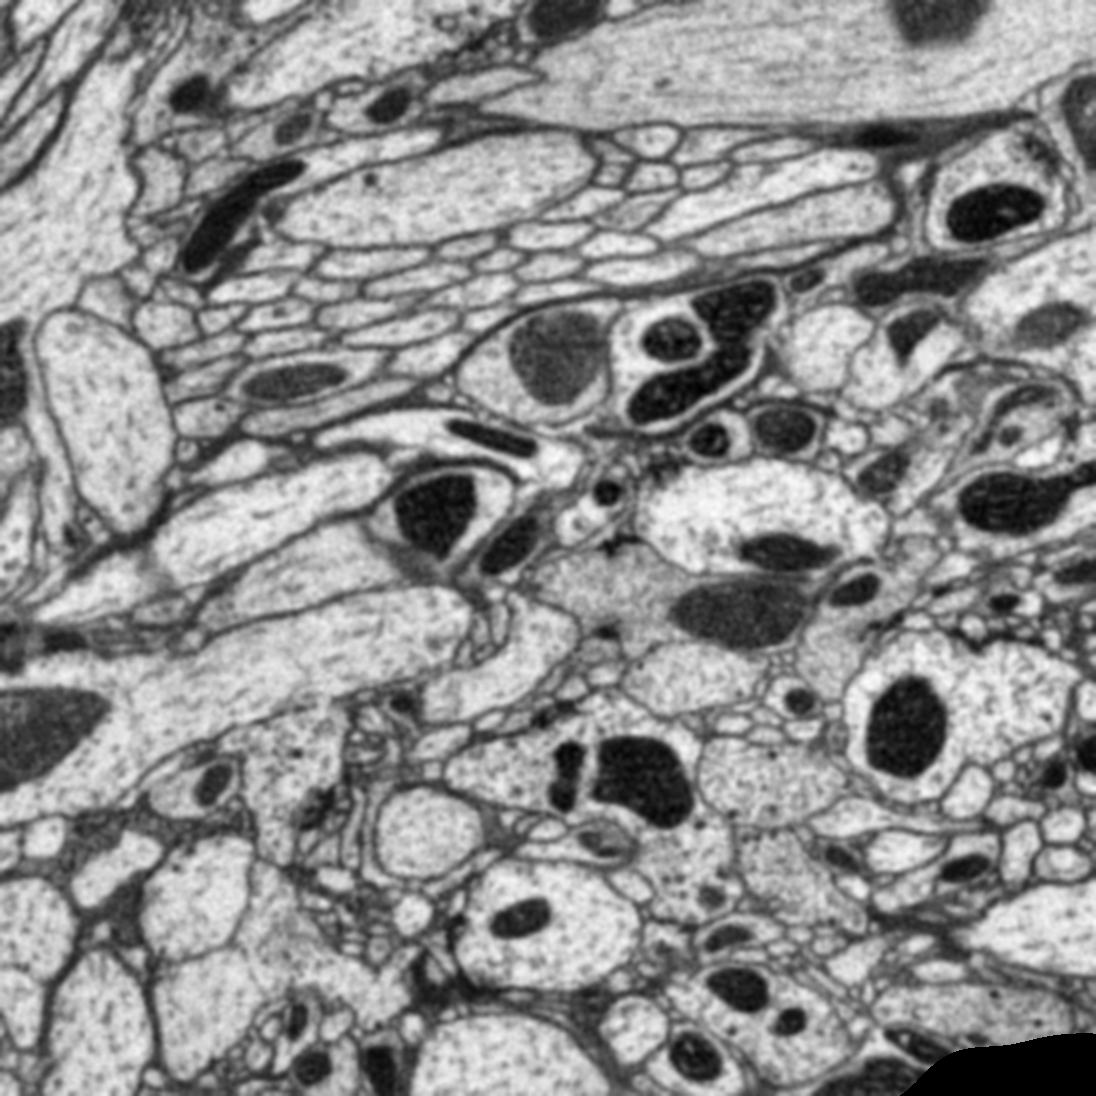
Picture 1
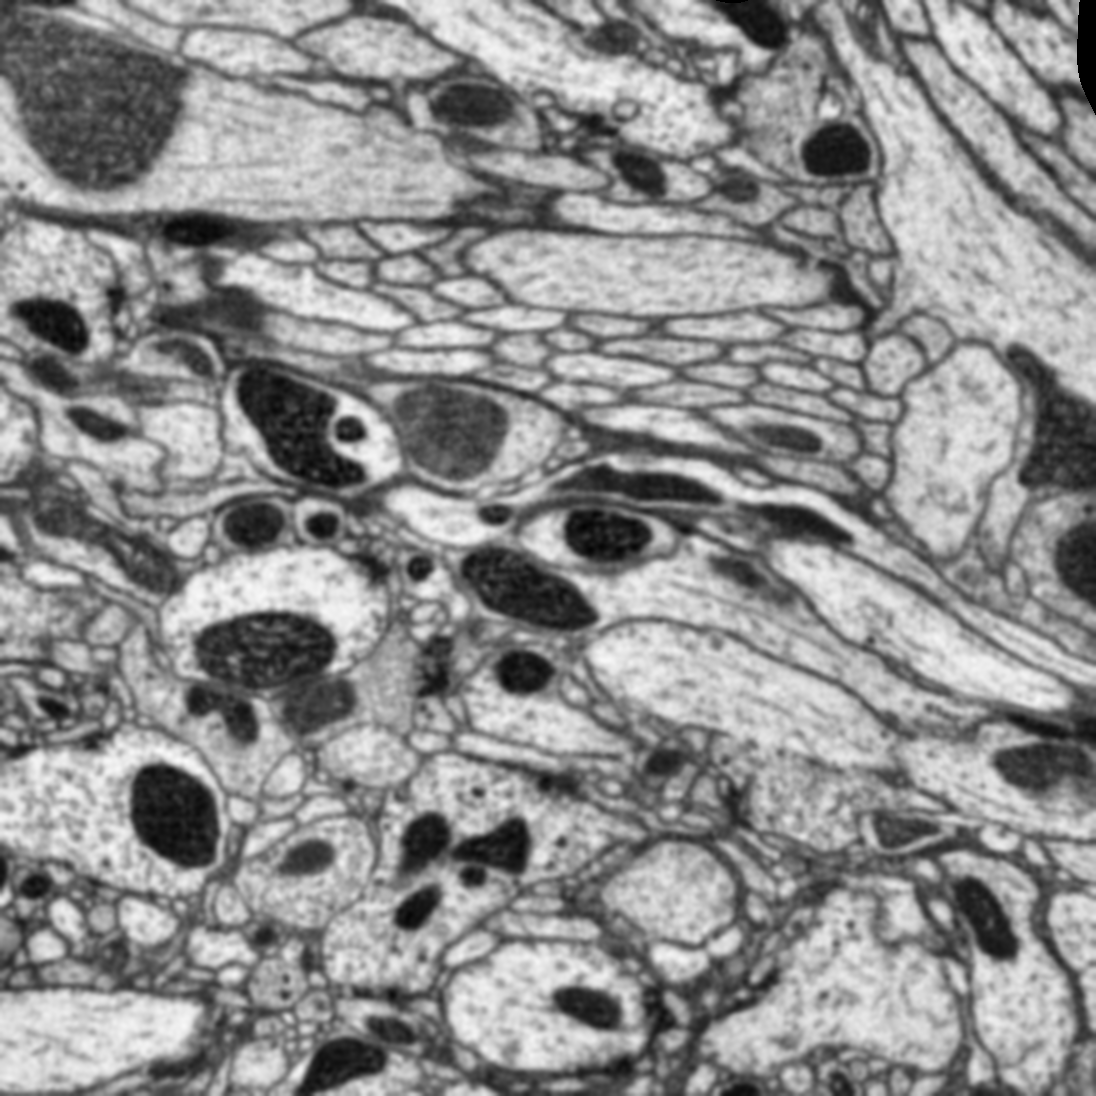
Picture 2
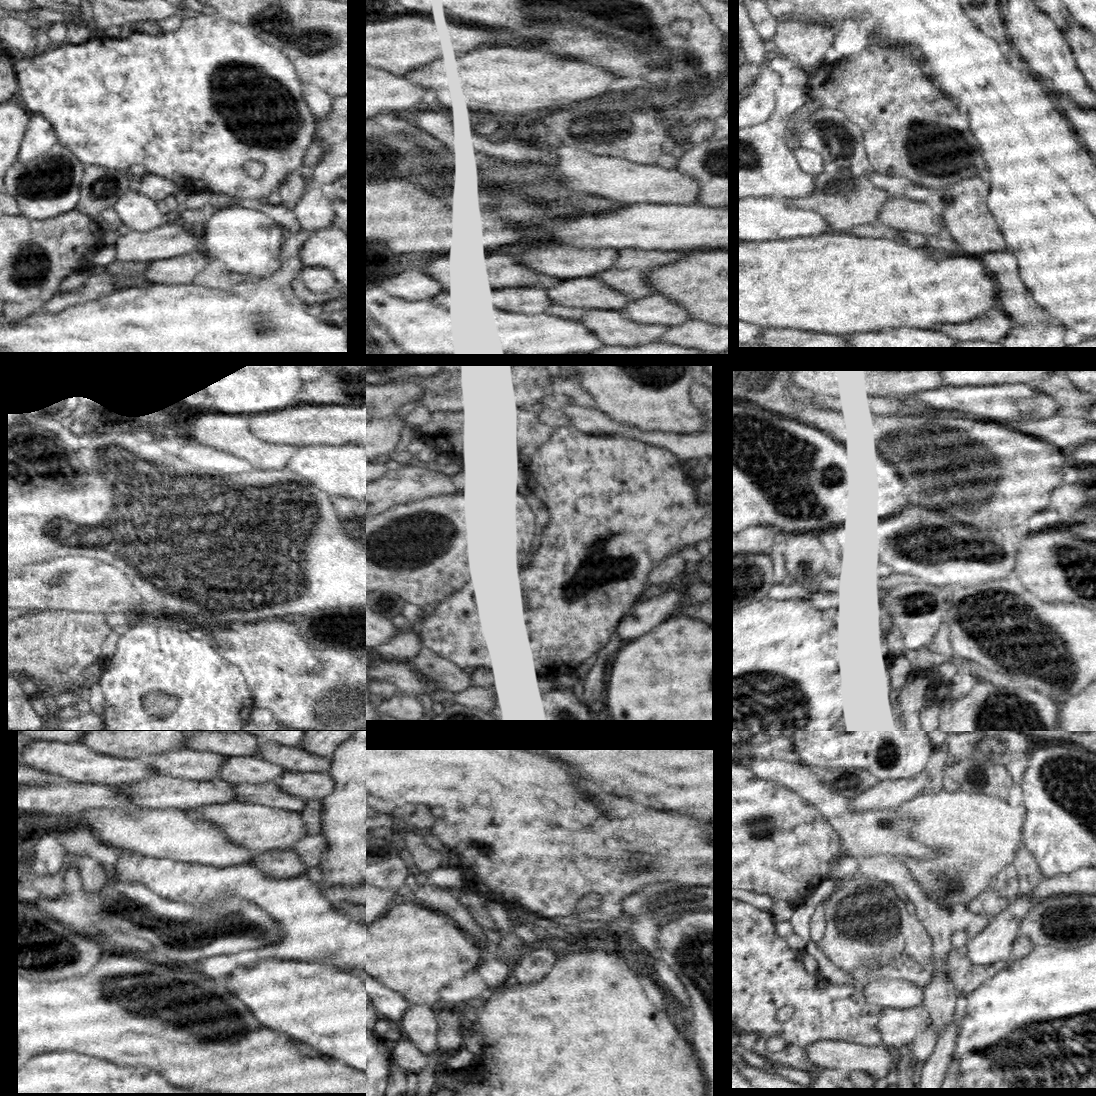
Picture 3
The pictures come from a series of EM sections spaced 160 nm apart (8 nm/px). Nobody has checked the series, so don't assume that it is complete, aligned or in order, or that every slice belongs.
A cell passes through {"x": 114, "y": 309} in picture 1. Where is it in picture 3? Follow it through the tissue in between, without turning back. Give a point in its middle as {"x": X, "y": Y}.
{"x": 1011, "y": 296}

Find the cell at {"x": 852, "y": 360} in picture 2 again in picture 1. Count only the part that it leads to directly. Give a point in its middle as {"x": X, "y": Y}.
{"x": 270, "y": 286}

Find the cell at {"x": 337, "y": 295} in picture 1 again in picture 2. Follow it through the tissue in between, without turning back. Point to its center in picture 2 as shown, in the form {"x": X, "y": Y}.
{"x": 755, "y": 354}

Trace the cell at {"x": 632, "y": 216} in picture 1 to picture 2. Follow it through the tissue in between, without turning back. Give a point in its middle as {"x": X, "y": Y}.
{"x": 419, "y": 300}

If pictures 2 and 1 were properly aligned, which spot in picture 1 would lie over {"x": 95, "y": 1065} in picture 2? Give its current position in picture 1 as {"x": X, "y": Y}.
{"x": 1011, "y": 956}

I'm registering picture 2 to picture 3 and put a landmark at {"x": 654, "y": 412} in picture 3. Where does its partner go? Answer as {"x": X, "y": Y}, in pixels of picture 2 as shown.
{"x": 517, "y": 725}

